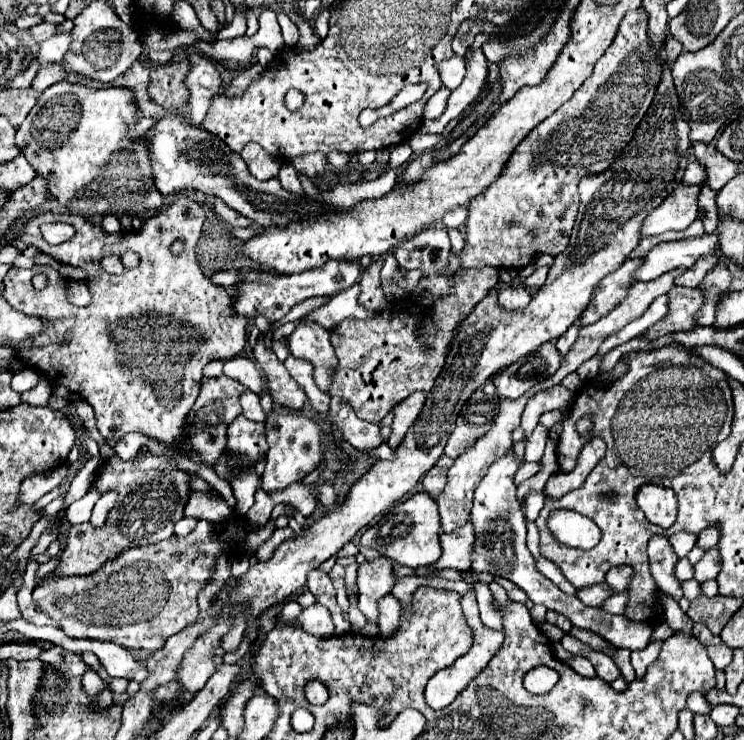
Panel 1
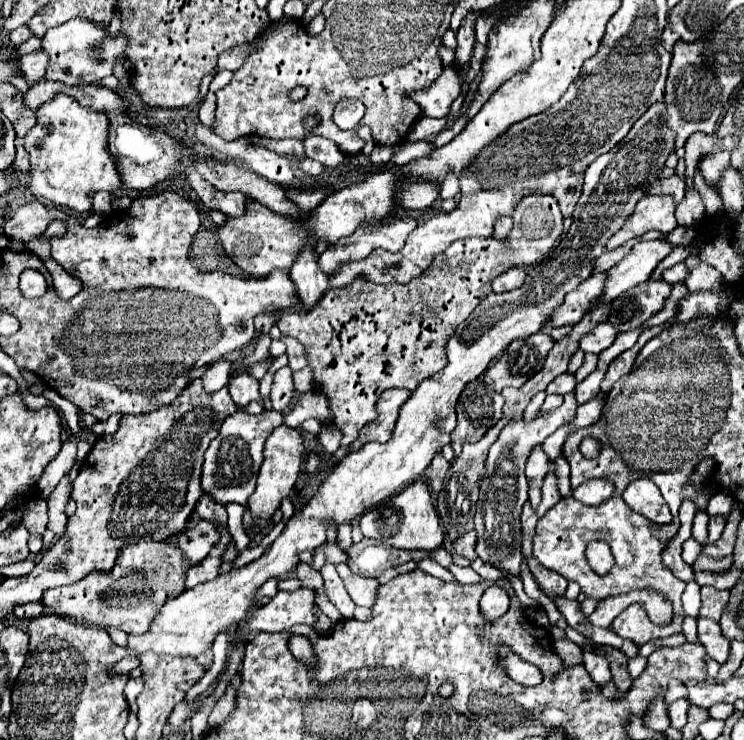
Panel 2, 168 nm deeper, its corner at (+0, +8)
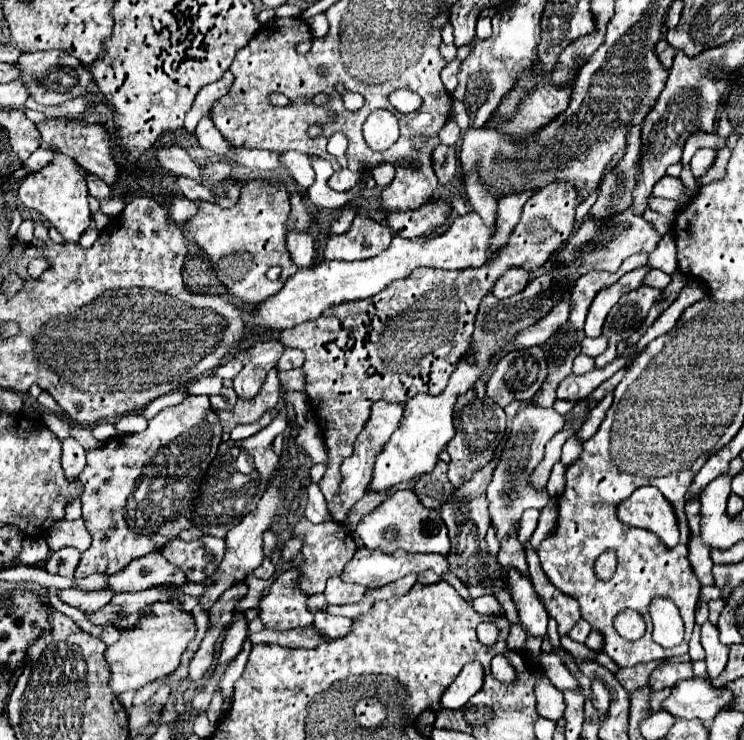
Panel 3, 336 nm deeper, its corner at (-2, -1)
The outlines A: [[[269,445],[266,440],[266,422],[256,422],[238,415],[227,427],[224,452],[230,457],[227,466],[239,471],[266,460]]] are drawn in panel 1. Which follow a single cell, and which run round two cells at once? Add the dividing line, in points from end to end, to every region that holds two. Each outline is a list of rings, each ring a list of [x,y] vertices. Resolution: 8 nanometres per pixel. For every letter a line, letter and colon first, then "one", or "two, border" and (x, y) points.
A: one

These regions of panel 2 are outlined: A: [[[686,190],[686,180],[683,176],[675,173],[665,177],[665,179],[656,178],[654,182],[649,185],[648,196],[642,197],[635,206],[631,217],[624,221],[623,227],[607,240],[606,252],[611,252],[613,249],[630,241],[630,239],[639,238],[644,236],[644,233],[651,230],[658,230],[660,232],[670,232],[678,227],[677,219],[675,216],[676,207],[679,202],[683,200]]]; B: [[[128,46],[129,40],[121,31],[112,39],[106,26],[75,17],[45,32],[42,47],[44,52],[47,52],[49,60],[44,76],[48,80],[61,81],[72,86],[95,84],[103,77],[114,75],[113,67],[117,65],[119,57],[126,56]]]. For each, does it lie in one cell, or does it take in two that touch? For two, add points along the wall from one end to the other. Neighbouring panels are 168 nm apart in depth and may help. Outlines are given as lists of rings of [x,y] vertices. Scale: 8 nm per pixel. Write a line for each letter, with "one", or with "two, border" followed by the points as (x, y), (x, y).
A: two, border (649, 195), (669, 193), (674, 198), (676, 204)
B: one

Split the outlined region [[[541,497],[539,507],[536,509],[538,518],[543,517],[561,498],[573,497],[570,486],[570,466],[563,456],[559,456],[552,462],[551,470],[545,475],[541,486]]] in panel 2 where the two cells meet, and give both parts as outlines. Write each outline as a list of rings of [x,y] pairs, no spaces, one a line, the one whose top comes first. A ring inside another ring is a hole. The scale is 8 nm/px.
[[[559,456],[558,459],[552,462],[552,468],[558,477],[559,494],[562,495],[562,498],[572,498],[573,490],[570,486],[570,466],[568,462],[563,456]]]
[[[551,468],[543,479],[541,497],[539,507],[536,509],[536,515],[538,518],[543,517],[543,515],[545,515],[545,513],[547,513],[547,511],[551,509],[553,505],[556,505],[562,498],[562,495],[559,494],[558,489],[558,477],[553,468]]]

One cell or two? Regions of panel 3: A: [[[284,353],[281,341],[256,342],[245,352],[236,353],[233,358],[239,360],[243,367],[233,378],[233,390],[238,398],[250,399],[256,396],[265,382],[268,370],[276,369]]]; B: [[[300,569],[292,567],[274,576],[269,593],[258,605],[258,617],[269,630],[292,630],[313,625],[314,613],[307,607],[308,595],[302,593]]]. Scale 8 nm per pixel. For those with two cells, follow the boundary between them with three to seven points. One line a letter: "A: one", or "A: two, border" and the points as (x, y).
A: one
B: one

